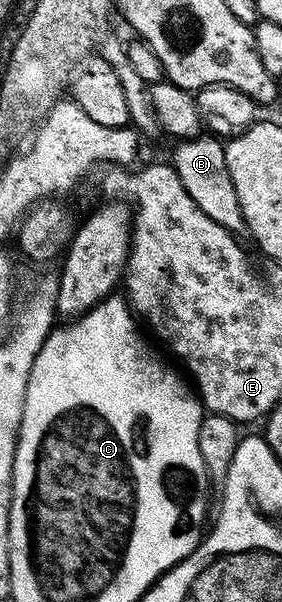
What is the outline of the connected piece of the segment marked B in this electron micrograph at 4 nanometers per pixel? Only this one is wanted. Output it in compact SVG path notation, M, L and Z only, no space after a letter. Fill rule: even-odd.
M203 134L191 140L180 141L173 152L173 168L177 171L180 191L191 194L195 206L214 222L219 222L229 232L241 234L246 231L243 210L235 194L235 182L231 182L231 170L227 170L224 143L216 137Z

